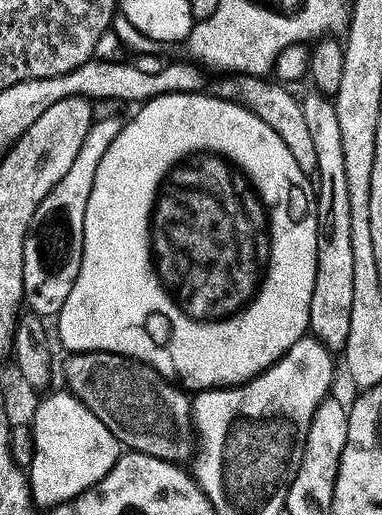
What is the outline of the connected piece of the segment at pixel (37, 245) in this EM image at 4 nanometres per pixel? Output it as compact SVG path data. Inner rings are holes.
M120 115L94 120L91 130L87 130L83 150L79 150L71 170L67 170L63 182L56 184L39 202L39 208L31 218L27 238L23 242L24 303L42 318L56 317L78 277L79 266L83 262L83 218L87 198L91 194L91 186L95 186L95 170L99 170L99 162L103 154L107 154L107 146L115 142L122 123Z

